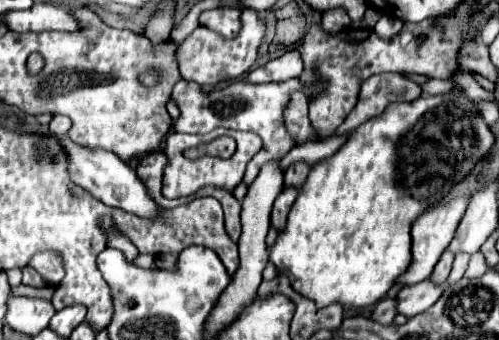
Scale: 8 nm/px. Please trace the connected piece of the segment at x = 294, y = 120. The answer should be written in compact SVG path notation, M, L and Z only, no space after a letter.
M297 93L293 95L289 107L285 109L285 125L289 127L289 133L297 139L297 143L309 141L309 137L315 133L307 117L307 107L309 103L305 93Z

